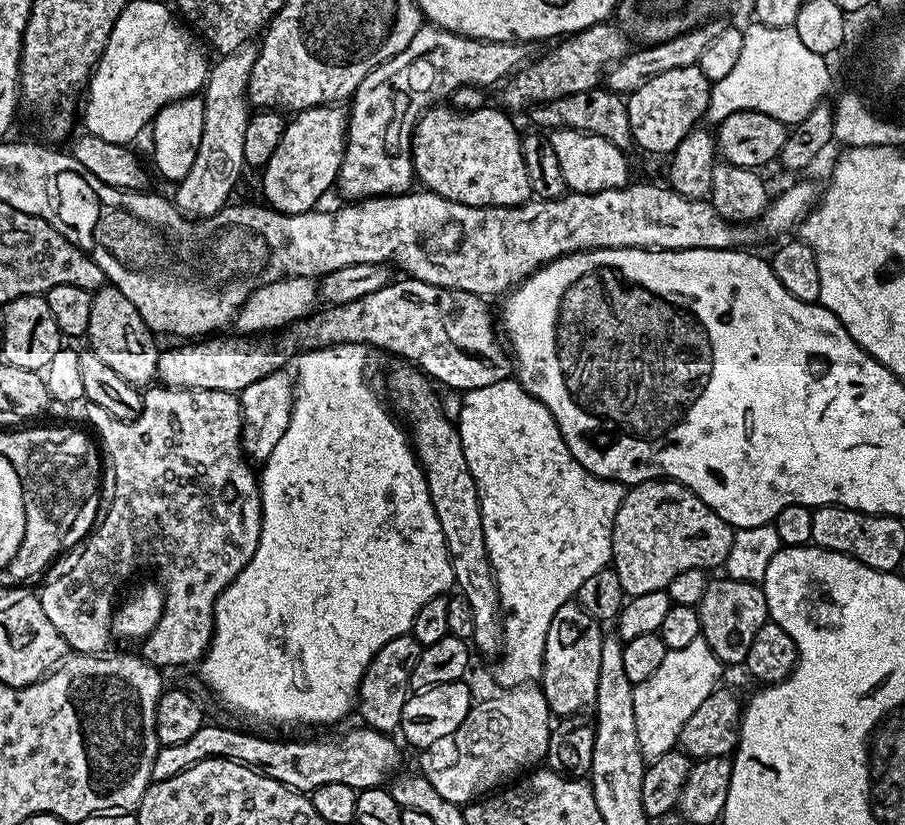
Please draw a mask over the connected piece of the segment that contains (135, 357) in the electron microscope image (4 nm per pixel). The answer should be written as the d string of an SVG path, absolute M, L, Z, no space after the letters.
M105 286L92 293L90 302L90 322L86 333L87 347L110 370L115 370L121 378L141 390L147 389L156 380L156 367L161 349L156 348L157 337L142 322L142 314L134 307L134 302L126 298L117 288Z

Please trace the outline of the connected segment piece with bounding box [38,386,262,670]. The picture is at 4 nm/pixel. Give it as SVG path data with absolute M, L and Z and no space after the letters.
M152 386L143 393L144 409L142 414L138 414L138 418L133 420L119 420L114 418L110 414L106 414L106 410L102 410L102 406L97 404L88 404L86 410L88 410L88 420L96 427L95 435L98 437L99 443L102 445L103 455L106 457L106 464L112 467L112 501L108 504L108 513L104 516L104 521L101 522L100 528L96 528L88 536L88 541L84 544L84 549L76 556L76 561L69 566L65 572L60 572L44 589L39 589L38 595L42 602L42 610L46 610L46 618L50 618L50 622L54 622L54 630L58 630L58 634L62 634L62 638L68 644L69 649L76 654L104 654L109 651L108 639L113 639L114 632L114 605L117 603L118 595L116 591L123 586L124 580L128 580L135 574L139 568L152 567L156 571L155 579L158 581L161 588L164 589L164 613L162 618L154 626L154 630L149 636L144 637L142 641L142 655L149 664L155 664L157 668L161 670L167 670L171 664L192 664L203 660L204 655L208 652L208 647L212 644L212 627L214 626L214 614L216 613L216 599L220 597L226 590L226 586L230 586L230 582L234 582L234 578L238 578L238 574L242 574L242 570L250 562L250 558L254 558L254 550L258 550L258 538L260 537L260 527L262 526L262 502L260 501L260 482L257 473L252 473L253 465L250 463L247 456L244 454L244 448L240 445L240 435L242 434L242 410L240 409L240 397L239 395L231 392L223 392L222 390L192 390L191 388L166 388L163 386Z

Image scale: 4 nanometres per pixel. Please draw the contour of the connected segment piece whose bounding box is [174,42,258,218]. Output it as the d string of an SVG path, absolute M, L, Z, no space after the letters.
M249 42L238 50L221 55L220 61L211 65L202 89L204 121L200 141L196 143L194 166L190 166L190 174L186 174L186 178L182 178L175 185L174 203L185 217L203 218L222 211L233 199L232 191L235 190L240 175L246 172L242 141L250 115L248 79L257 51L257 45Z

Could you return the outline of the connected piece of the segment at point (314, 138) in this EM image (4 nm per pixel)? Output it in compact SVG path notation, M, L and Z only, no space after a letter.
M323 104L303 108L291 118L284 125L278 150L264 163L260 180L263 203L287 216L313 211L331 188L333 191L348 141L348 114L343 107Z

